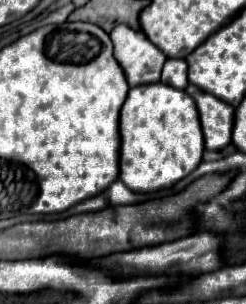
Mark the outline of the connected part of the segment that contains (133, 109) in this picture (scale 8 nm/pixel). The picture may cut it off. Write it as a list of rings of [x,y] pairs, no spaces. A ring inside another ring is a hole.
[[[163,82],[143,84],[143,86],[135,86],[129,90],[127,100],[121,108],[119,134],[121,134],[119,180],[133,192],[157,192],[163,188],[171,188],[183,176],[191,174],[199,166],[203,150],[205,150],[195,102],[191,102],[191,98],[185,94],[185,90],[177,90]]]

